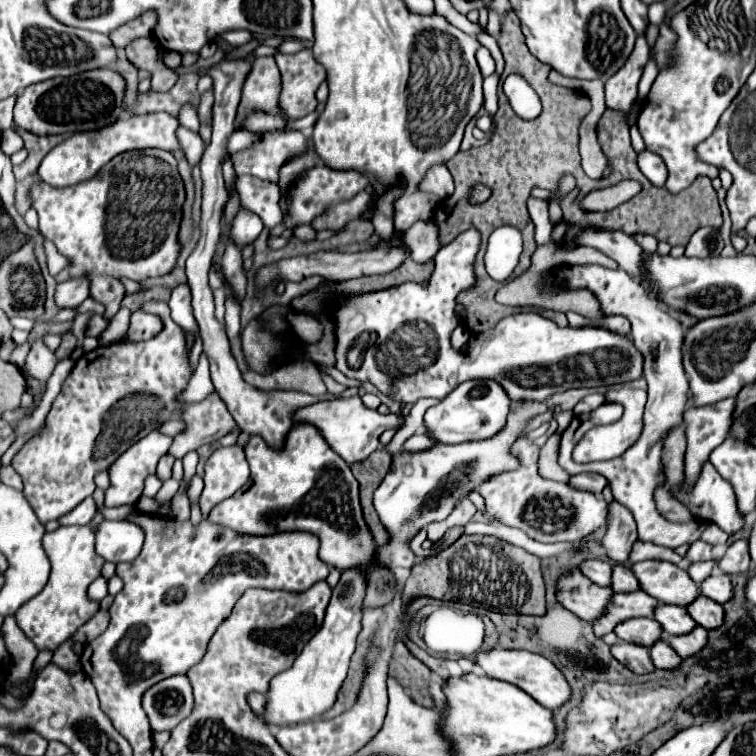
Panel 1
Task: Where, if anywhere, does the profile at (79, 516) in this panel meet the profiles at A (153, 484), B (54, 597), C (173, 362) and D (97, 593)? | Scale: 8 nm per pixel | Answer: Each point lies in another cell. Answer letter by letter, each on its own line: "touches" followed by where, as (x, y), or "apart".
A: apart
B: touches (74, 524)
C: touches (73, 507)
D: apart

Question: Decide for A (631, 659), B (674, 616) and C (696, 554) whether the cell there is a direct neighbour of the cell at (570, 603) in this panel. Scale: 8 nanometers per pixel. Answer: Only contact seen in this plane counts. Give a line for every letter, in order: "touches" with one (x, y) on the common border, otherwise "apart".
A: apart
B: apart
C: apart

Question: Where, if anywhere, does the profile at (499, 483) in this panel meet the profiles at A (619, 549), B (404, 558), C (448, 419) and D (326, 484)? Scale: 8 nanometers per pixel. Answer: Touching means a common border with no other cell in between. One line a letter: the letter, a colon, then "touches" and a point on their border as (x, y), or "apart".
A: touches (606, 516)
B: touches (506, 471)
C: apart
D: apart

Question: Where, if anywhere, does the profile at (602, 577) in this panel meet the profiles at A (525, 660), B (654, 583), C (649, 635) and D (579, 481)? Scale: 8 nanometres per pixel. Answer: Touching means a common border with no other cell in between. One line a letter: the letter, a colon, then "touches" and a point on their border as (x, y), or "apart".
A: apart
B: apart
C: apart
D: apart

